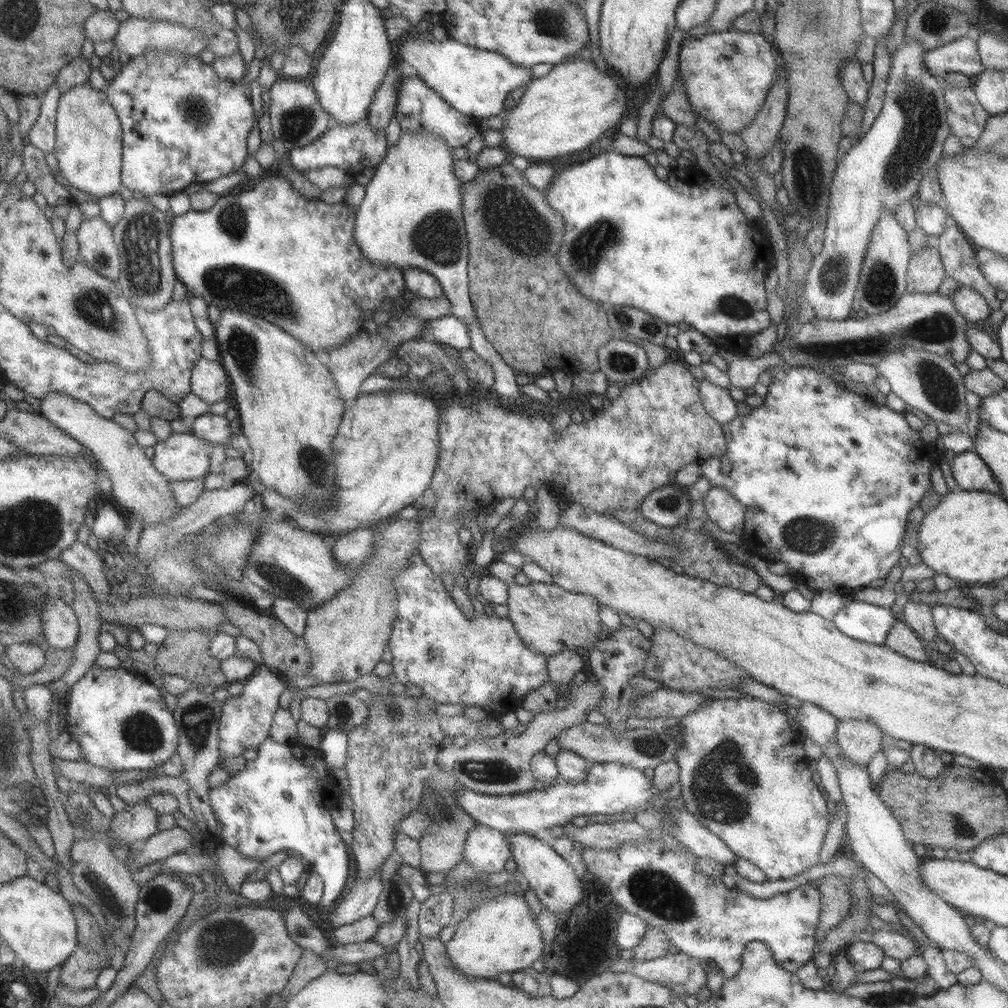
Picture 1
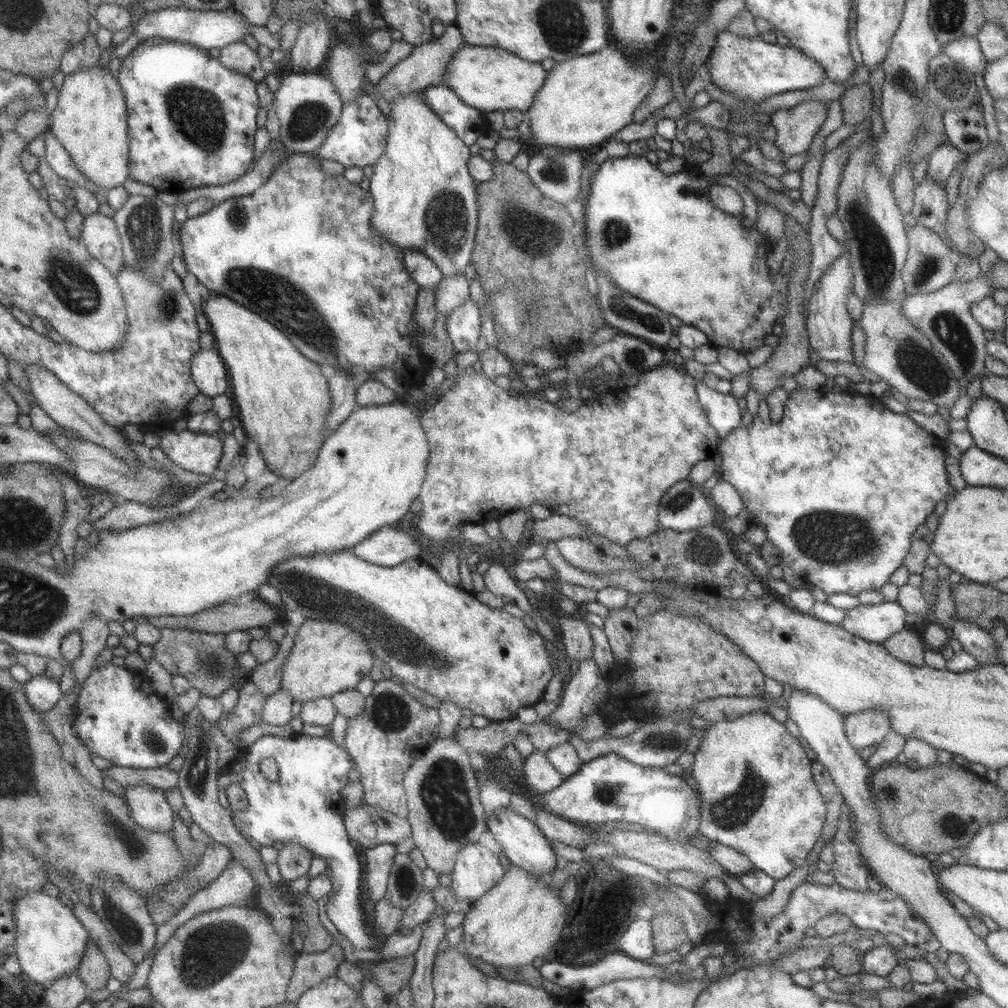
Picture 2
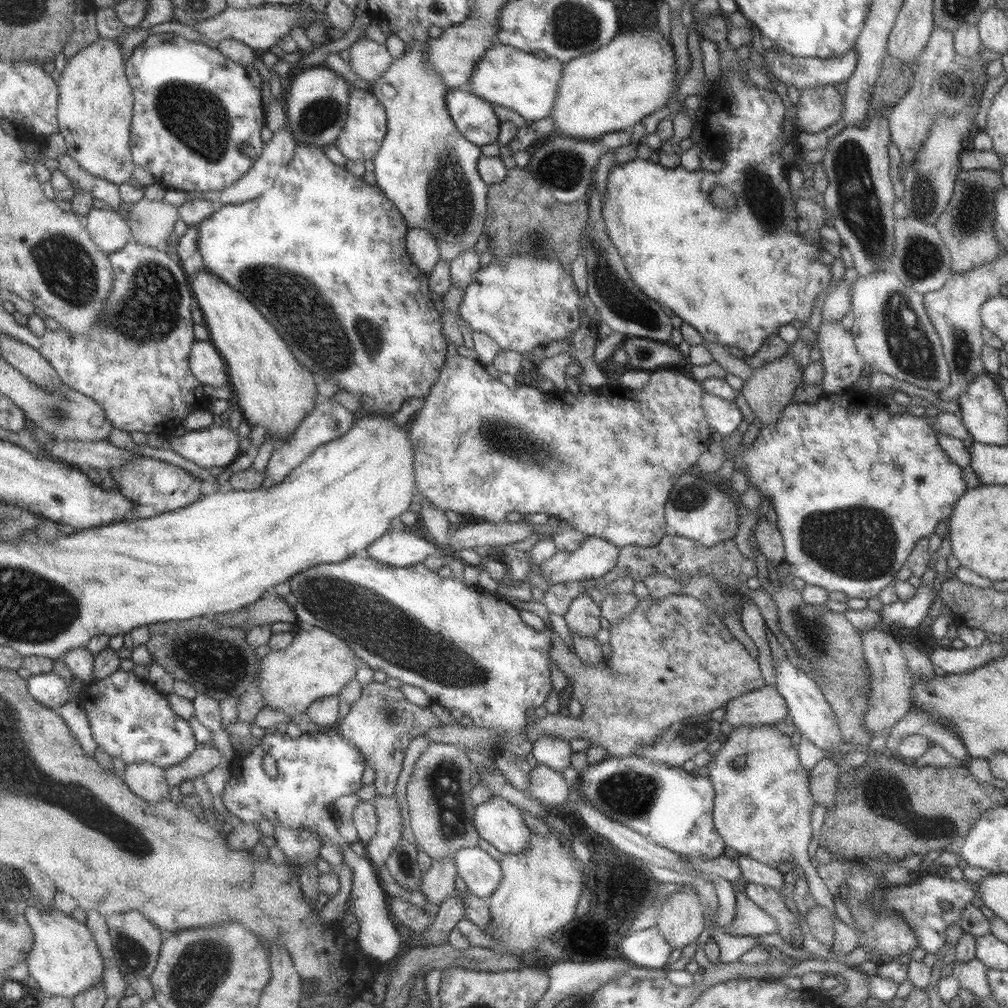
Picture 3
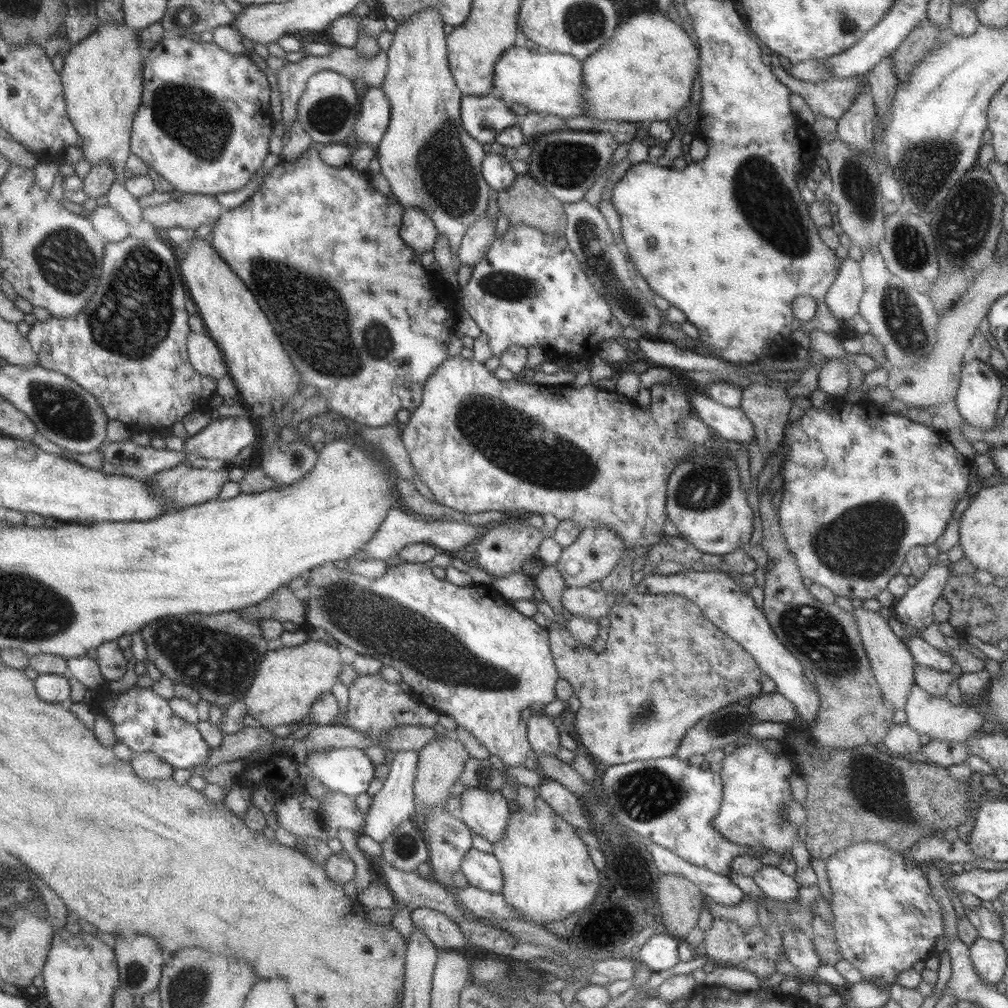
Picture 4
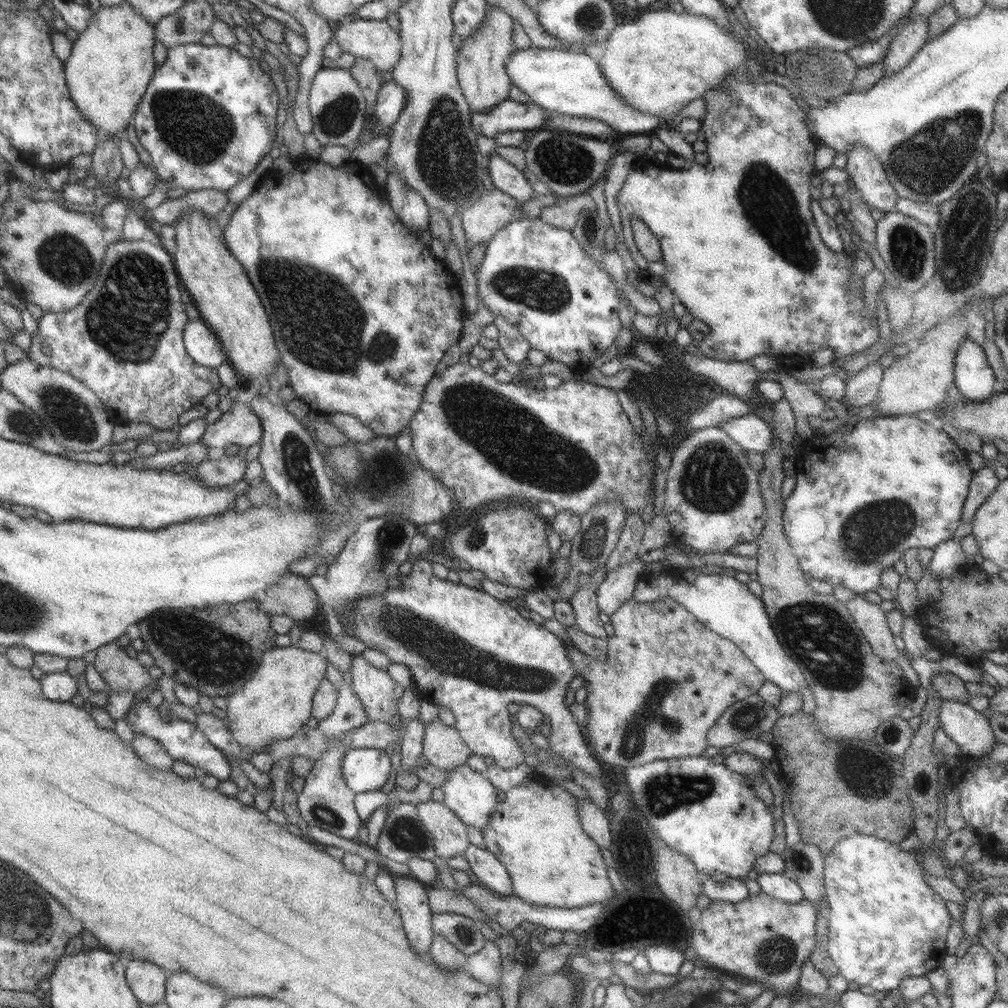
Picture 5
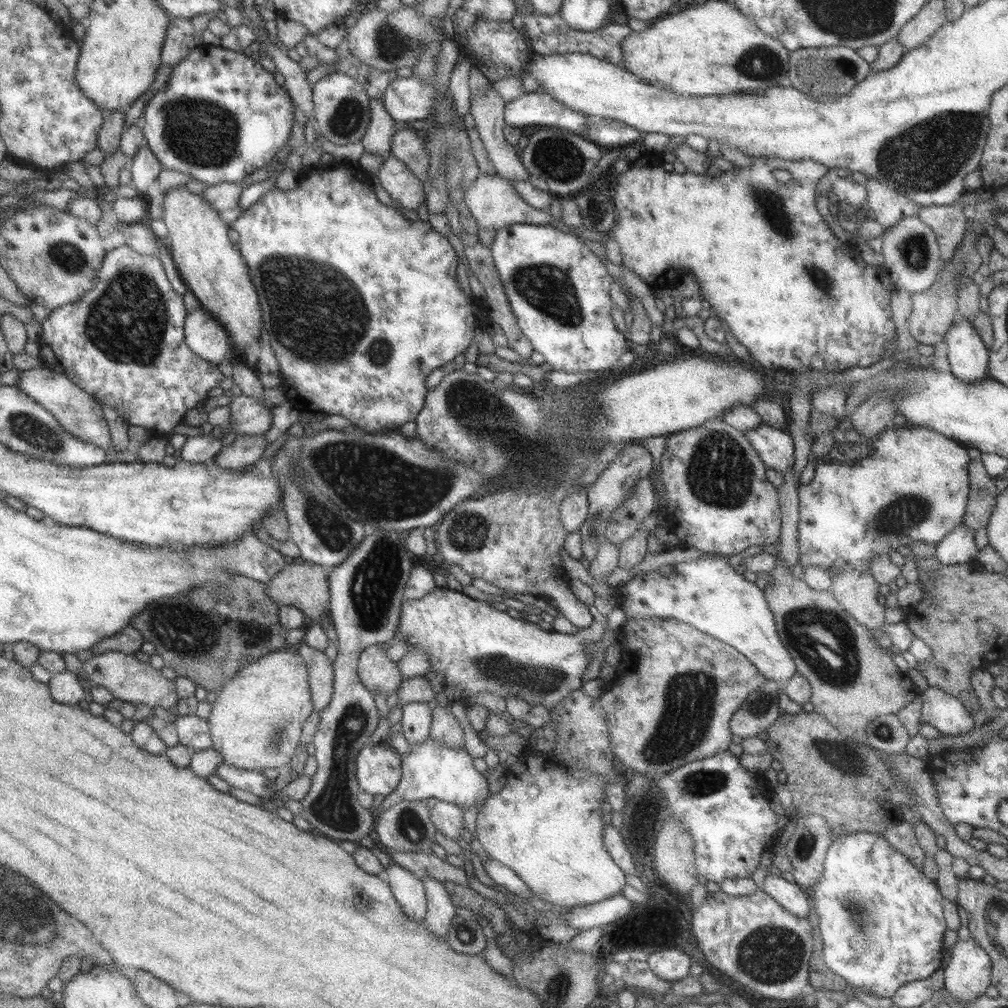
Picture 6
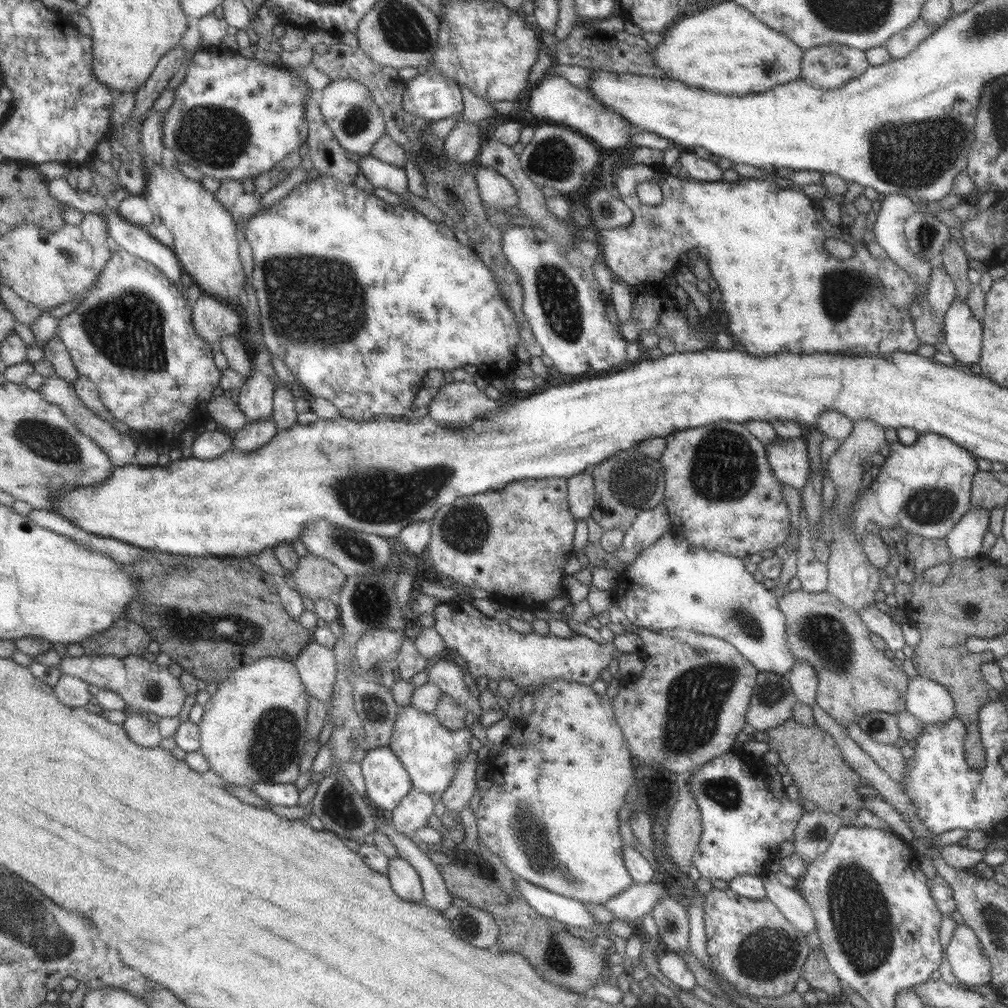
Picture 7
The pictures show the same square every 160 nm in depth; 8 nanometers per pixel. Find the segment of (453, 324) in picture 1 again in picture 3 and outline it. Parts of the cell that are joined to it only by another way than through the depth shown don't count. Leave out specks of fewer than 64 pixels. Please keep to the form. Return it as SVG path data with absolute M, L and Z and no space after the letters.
M512 254L507 260L502 260L502 262L491 262L487 266L479 269L474 276L474 279L464 288L464 293L462 299L458 305L459 316L464 320L472 331L483 332L487 334L489 338L493 339L493 342L497 344L500 350L513 350L514 352L519 352L522 356L529 354L535 346L545 346L549 342L555 342L555 340L569 338L573 331L579 326L580 320L579 315L581 313L587 313L590 321L595 324L597 317L596 308L594 304L585 296L583 299L579 297L575 285L571 276L567 275L557 262L556 256L548 256L548 258L534 258L531 254Z

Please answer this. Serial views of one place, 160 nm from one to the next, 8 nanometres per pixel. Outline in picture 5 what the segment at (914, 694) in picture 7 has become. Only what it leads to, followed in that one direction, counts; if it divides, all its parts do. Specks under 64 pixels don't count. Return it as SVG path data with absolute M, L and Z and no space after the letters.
M942 699L938 708L939 728L959 745L963 755L978 758L998 743L988 718L968 703Z

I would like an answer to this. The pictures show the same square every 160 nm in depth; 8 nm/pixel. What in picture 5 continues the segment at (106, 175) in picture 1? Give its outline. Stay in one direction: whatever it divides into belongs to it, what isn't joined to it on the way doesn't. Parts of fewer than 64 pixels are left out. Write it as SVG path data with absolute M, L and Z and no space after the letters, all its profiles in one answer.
M124 1L121 5L100 7L90 18L87 28L79 32L77 39L72 42L70 55L64 63L64 81L74 107L103 138L112 139L119 130L127 128L129 118L136 111L156 67L151 56L155 40L153 24L133 13L133 7Z

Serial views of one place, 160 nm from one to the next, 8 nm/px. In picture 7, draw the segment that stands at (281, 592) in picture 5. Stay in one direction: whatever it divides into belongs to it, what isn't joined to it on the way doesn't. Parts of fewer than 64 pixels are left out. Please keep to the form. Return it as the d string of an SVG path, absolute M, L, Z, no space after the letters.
M301 554L300 559L297 561L296 567L290 570L289 581L285 578L285 581L289 583L299 595L304 594L311 602L315 602L318 598L329 597L329 592L332 590L339 590L343 584L346 575L342 570L336 568L336 566L327 560L323 560L318 556L312 554Z

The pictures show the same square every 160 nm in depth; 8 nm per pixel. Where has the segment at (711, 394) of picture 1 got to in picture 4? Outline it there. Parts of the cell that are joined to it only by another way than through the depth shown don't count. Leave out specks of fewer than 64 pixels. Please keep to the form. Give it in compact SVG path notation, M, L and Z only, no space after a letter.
M699 392L689 393L689 402L693 405L693 410L697 412L697 417L709 428L713 428L715 437L724 439L725 442L733 440L748 444L754 440L754 430L751 421L739 408L729 408L715 402L711 398Z

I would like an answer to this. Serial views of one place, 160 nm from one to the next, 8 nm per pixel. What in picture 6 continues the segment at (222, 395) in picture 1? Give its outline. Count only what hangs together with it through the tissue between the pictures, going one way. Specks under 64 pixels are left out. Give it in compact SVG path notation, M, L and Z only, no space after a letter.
M199 306L184 318L184 342L195 357L215 365L229 352L226 330Z

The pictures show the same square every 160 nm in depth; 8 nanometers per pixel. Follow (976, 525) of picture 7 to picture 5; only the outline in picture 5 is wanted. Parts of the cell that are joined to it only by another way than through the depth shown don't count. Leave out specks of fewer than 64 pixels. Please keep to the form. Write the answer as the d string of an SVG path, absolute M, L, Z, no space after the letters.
M949 538L933 548L933 556L929 560L928 568L938 579L953 576L965 567L965 557L959 539Z

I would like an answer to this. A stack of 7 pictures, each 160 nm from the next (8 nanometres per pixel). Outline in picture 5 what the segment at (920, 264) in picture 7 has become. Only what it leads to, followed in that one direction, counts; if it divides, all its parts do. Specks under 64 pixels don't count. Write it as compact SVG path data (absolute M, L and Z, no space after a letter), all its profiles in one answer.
M855 145L844 155L844 169L865 204L870 208L878 208L883 213L893 211L898 194L887 180L877 157L865 145Z

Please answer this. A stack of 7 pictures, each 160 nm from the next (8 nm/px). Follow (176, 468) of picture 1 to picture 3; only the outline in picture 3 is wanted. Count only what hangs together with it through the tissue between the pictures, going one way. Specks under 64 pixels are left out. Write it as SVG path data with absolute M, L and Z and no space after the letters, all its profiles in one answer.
M227 423L221 426L211 425L201 430L185 431L180 436L166 437L164 447L173 450L193 462L199 468L213 468L223 466L226 468L235 461L241 452L237 445L239 437L236 429L230 430Z

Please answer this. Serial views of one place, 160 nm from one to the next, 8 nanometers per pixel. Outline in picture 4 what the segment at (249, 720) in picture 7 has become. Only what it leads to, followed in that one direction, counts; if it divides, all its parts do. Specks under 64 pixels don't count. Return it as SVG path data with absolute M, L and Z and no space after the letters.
M307 639L297 646L267 651L242 698L246 714L255 717L263 728L278 724L289 725L292 722L300 724L313 701L324 692L329 692L339 680L342 665L337 647L320 640Z

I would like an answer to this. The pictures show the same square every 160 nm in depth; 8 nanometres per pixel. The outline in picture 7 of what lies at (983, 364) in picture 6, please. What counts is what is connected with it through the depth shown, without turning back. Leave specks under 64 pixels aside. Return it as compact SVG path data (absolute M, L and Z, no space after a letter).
M954 300L943 320L944 342L947 350L966 369L977 363L981 355L981 322L972 315L963 300Z

